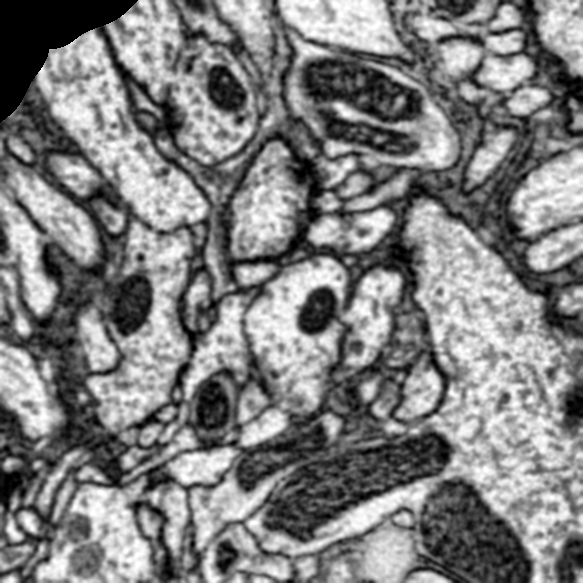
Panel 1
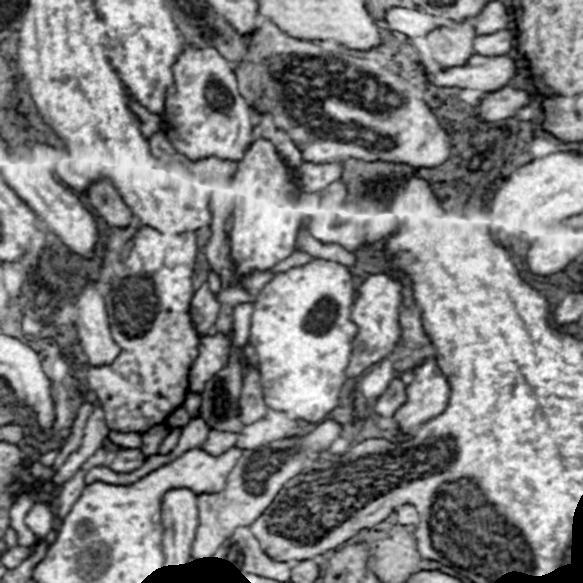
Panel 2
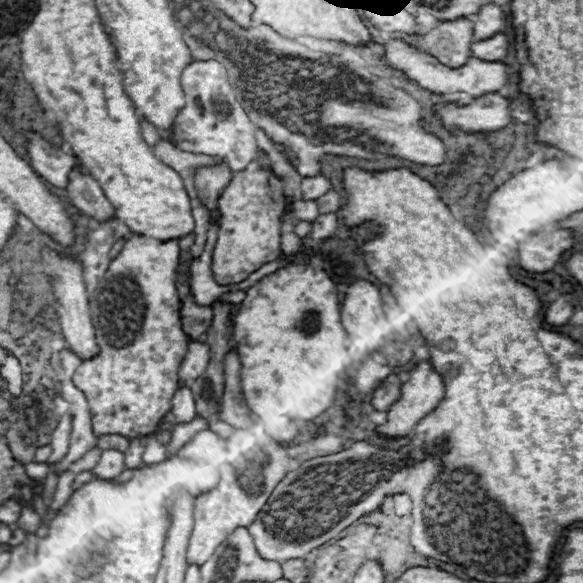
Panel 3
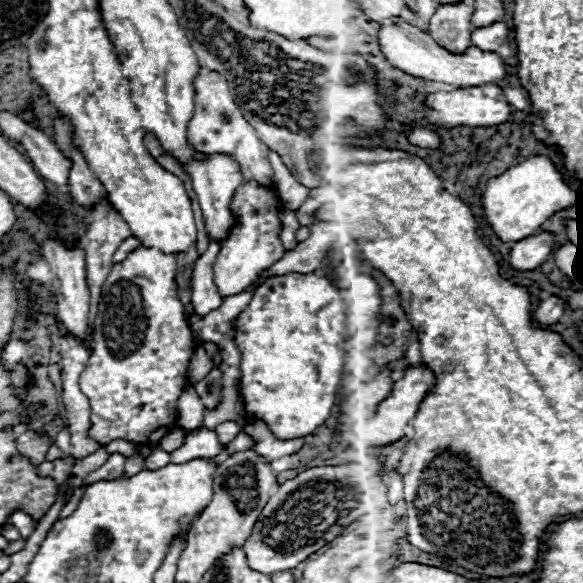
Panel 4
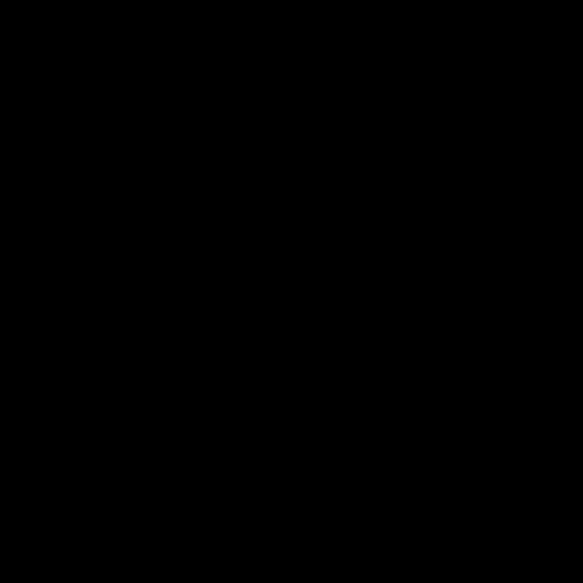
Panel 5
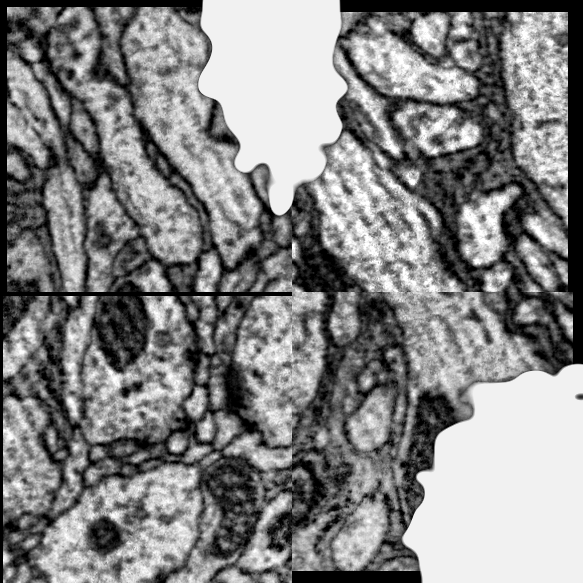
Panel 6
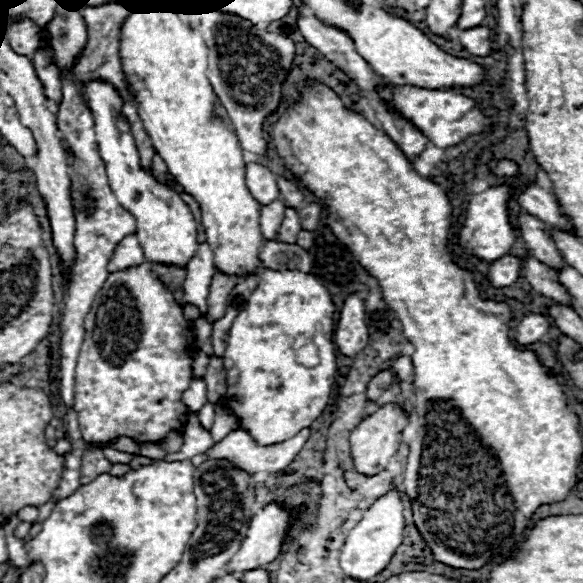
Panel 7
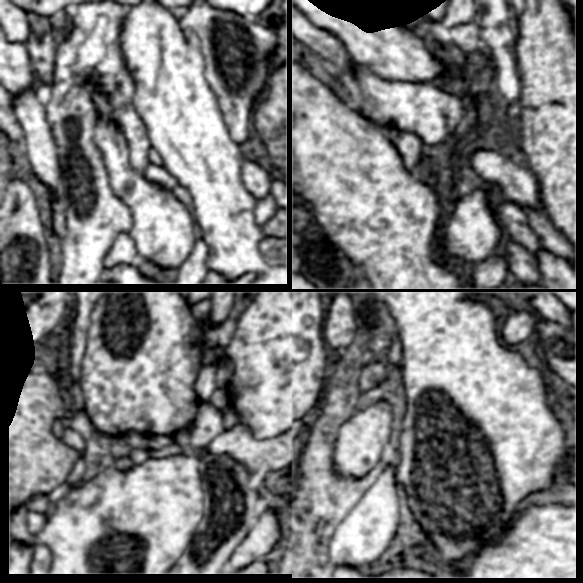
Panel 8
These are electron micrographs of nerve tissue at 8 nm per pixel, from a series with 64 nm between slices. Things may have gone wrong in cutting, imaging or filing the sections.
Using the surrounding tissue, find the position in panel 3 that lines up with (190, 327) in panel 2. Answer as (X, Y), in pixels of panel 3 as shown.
(177, 329)

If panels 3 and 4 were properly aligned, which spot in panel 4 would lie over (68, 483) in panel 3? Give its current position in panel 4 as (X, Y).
(73, 487)

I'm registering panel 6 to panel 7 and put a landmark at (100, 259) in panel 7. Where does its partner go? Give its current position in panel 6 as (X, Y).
(107, 266)

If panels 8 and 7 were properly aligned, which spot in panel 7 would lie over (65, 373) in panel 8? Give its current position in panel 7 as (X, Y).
(56, 382)

